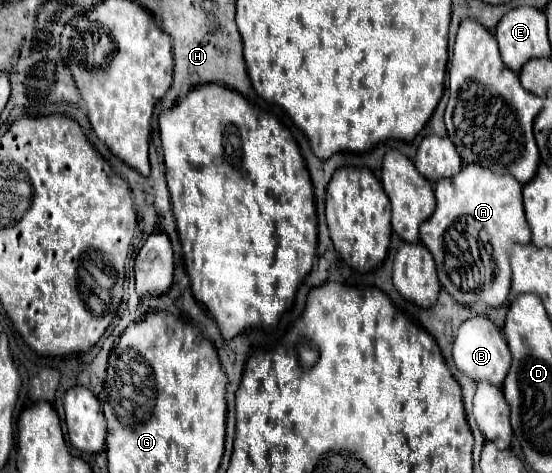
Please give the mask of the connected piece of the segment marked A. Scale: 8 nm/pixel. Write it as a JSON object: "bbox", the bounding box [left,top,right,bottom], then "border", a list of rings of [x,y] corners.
{"bbox":[421,165,531,307],"border":[[[463,165],[457,177],[445,177],[435,183],[437,209],[435,213],[421,225],[421,243],[433,253],[437,263],[437,275],[441,285],[449,291],[449,295],[461,305],[485,303],[489,307],[507,305],[511,295],[511,247],[515,243],[529,243],[531,229],[527,225],[521,201],[521,183],[513,181],[509,175],[497,175],[489,169],[481,169],[479,165]]]}

